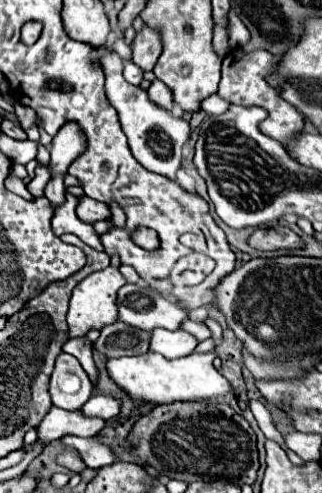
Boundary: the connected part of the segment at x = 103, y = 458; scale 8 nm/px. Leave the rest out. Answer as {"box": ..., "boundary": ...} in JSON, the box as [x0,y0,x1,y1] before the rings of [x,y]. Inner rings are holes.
{"box":[59,434,115,468],"boundary":[[[67,434],[59,442],[79,450],[89,468],[101,468],[101,466],[107,466],[107,464],[111,464],[115,460],[115,454],[111,452],[111,448],[101,444],[97,438],[81,438],[81,436]]]}

